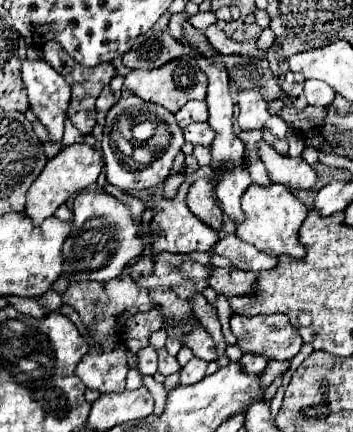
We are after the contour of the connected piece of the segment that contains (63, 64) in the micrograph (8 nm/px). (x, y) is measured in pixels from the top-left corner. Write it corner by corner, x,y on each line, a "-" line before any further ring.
47,42
43,46
43,60
53,68
57,70
65,80
67,84
71,86
71,104
69,104
69,120
73,122
75,128
79,128
81,132
89,134
95,126
95,100
97,96
101,94
101,90
111,82
111,78
115,76
115,68
111,62
105,62
105,64
99,64
97,68
85,68
81,64
77,64
67,52
63,52
63,48
57,44
57,42

